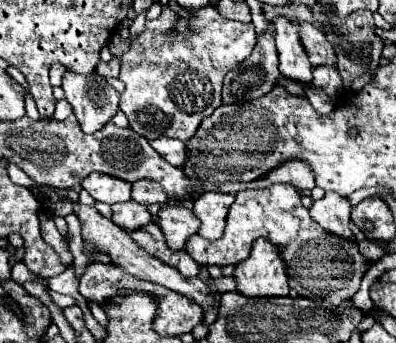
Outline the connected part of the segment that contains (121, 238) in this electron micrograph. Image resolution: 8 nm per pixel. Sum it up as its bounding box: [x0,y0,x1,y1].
[73,201,221,311]

